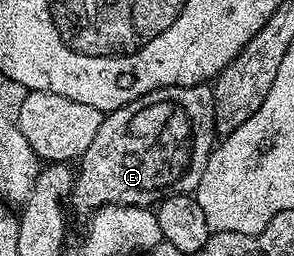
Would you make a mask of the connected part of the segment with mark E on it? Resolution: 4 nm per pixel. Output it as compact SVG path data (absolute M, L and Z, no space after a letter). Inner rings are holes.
M208 84L170 86L139 96L134 102L105 115L102 126L98 126L98 134L94 134L94 142L86 146L78 161L80 172L78 168L71 199L76 200L80 208L95 210L108 204L152 206L165 196L195 193L216 139L214 98Z

